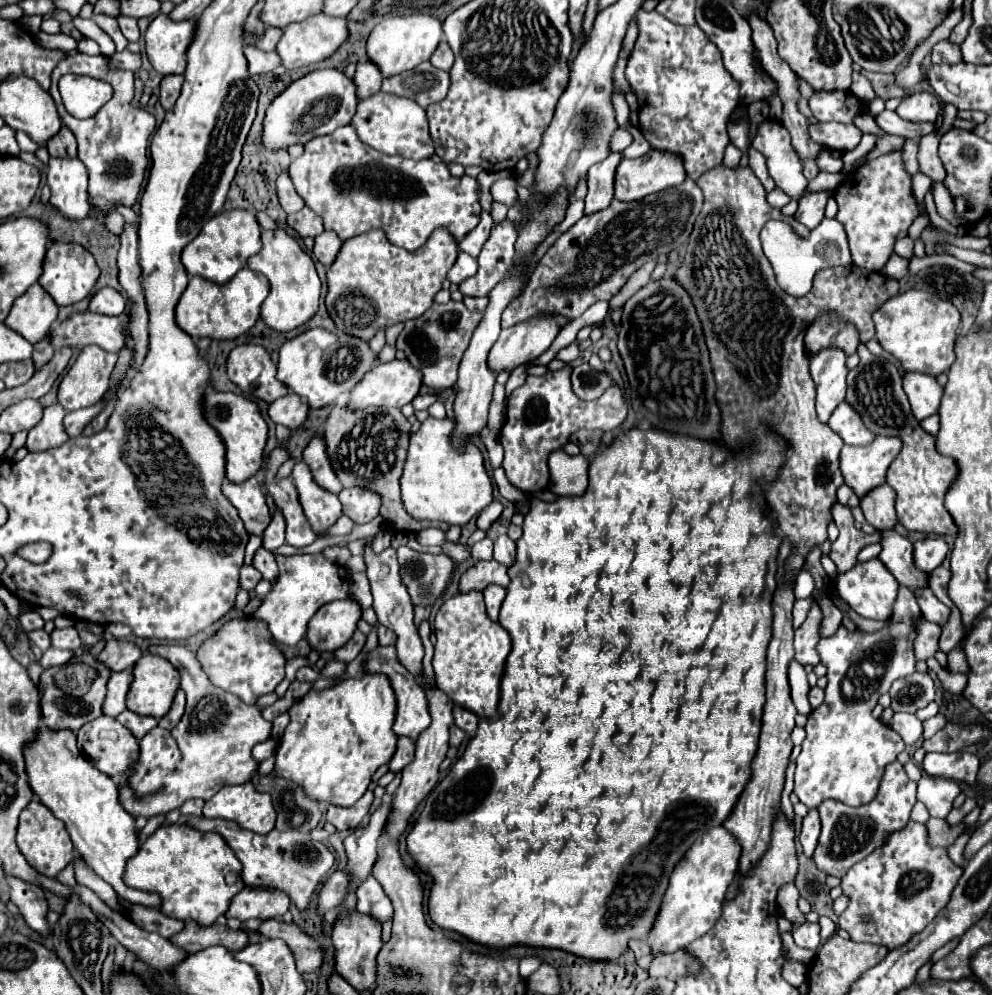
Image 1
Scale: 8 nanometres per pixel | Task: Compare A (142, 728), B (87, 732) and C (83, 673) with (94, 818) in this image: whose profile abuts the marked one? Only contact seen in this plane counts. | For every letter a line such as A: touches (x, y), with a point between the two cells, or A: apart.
A: apart
B: touches (91, 760)
C: touches (57, 730)

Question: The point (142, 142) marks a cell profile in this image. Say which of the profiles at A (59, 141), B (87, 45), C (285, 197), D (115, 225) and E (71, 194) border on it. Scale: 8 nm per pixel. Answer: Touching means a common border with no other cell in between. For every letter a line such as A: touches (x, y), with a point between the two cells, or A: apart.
A: touches (74, 137)
B: touches (89, 54)
C: apart
D: touches (106, 213)
E: touches (87, 180)

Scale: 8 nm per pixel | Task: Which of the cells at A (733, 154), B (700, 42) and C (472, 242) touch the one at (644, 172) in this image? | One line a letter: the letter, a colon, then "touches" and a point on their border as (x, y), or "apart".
A: apart
B: touches (675, 154)
C: apart

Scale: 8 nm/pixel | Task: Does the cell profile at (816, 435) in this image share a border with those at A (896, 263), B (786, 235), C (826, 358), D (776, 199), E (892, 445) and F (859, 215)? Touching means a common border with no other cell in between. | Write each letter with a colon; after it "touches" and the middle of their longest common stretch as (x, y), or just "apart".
A: touches (890, 277)
B: touches (773, 271)
C: touches (815, 394)
D: touches (771, 205)
E: touches (839, 465)
F: touches (864, 268)

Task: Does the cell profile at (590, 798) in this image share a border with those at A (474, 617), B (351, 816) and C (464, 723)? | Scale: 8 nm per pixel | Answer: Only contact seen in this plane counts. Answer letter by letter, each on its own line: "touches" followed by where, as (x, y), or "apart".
A: touches (503, 670)
B: apart
C: touches (476, 730)

